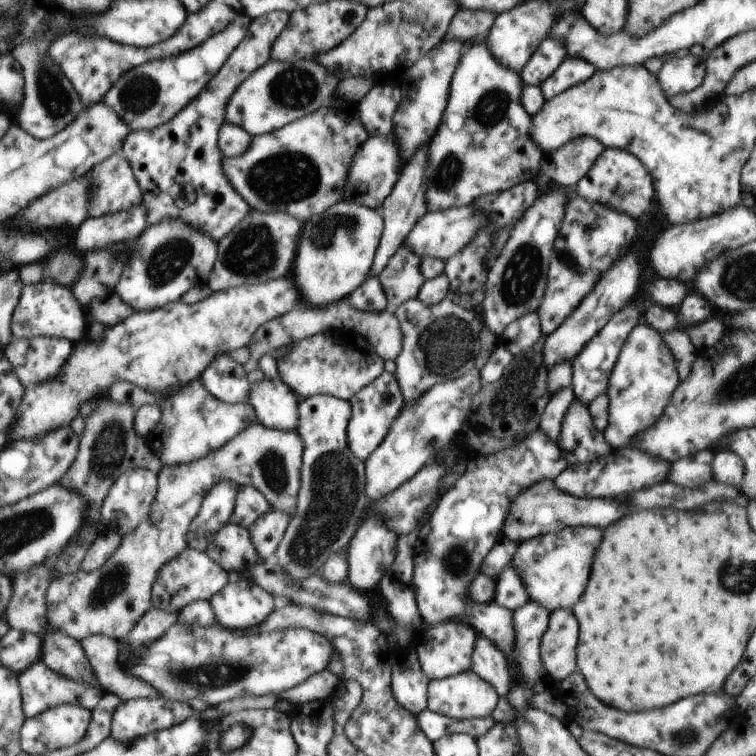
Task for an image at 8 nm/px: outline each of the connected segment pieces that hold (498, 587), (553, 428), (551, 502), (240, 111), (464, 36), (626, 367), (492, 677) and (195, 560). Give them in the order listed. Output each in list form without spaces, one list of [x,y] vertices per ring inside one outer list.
[[[507,566],[501,574],[495,578],[495,593],[493,594],[493,601],[497,602],[499,606],[507,608],[512,612],[523,606],[525,602],[528,602],[529,596],[521,584],[521,578],[519,574]]]
[[[571,386],[559,388],[550,394],[549,401],[545,404],[541,414],[538,430],[545,431],[551,442],[557,443],[557,438],[561,433],[562,420],[573,401],[574,392],[571,391]]]
[[[552,480],[537,482],[527,490],[519,492],[517,498],[511,502],[507,510],[507,521],[503,522],[503,535],[501,537],[511,542],[521,543],[543,534],[553,533],[561,528],[589,526],[605,528],[617,520],[617,500],[603,500],[603,498],[575,498],[555,488]]]
[[[271,60],[239,84],[227,104],[226,122],[241,126],[253,137],[268,134],[326,105],[335,92],[335,86],[335,76],[313,60]]]
[[[459,10],[444,40],[461,40],[463,42],[474,39],[486,39],[496,15],[485,10]]]
[[[644,324],[634,327],[634,331],[622,346],[605,393],[608,404],[607,425],[602,434],[612,450],[629,447],[637,434],[653,426],[656,419],[663,414],[663,409],[679,385],[673,358],[662,335],[651,326]]]
[[[479,638],[471,658],[471,671],[493,687],[498,697],[510,691],[512,676],[507,669],[506,658],[495,648],[495,643],[487,638]]]
[[[188,548],[179,558],[175,558],[171,564],[167,564],[162,570],[158,581],[154,585],[154,607],[159,610],[181,612],[189,604],[197,600],[211,600],[217,592],[220,592],[232,575],[227,573],[205,551]]]

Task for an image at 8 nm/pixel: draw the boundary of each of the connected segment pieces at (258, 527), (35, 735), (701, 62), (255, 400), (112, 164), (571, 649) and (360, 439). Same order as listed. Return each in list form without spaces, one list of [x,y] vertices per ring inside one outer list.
[[[271,510],[264,516],[261,516],[248,531],[251,534],[251,540],[255,544],[255,550],[264,561],[270,561],[275,556],[275,550],[278,549],[279,542],[282,541],[286,527],[289,525],[290,516]]]
[[[63,704],[39,714],[36,718],[26,718],[22,729],[22,751],[31,755],[45,755],[61,748],[79,744],[90,730],[93,712],[85,706]]]
[[[688,52],[679,53],[678,55],[671,56],[670,60],[664,60],[661,70],[656,75],[659,87],[666,98],[675,96],[677,94],[683,95],[689,93],[694,89],[698,89],[702,85],[705,78],[705,59],[704,57],[697,58],[690,55]]]
[[[263,379],[260,382],[254,383],[249,403],[255,408],[258,421],[263,424],[263,426],[273,428],[273,430],[283,430],[285,432],[287,432],[287,430],[291,430],[291,432],[295,431],[295,426],[297,426],[297,421],[299,420],[299,399],[281,379]]]
[[[121,153],[89,170],[87,180],[95,186],[95,202],[91,202],[90,217],[117,214],[144,204],[142,187]]]
[[[558,609],[550,614],[549,625],[541,640],[543,668],[553,680],[564,680],[576,671],[578,623],[571,610]]]
[[[384,371],[377,379],[351,396],[348,402],[351,402],[351,450],[355,450],[355,458],[365,461],[381,445],[405,400],[395,376]]]

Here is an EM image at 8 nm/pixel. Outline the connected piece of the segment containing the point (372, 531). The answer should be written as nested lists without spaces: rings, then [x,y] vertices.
[[[366,512],[365,518],[359,524],[358,530],[355,530],[354,537],[345,547],[347,560],[346,581],[348,584],[361,592],[361,590],[373,590],[375,584],[381,580],[383,572],[381,568],[389,568],[393,558],[398,554],[397,534],[393,534],[391,530],[387,530],[387,526],[383,526],[381,518],[373,512]]]

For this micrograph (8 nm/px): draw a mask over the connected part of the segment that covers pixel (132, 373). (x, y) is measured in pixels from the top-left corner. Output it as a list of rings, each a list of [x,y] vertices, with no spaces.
[[[283,276],[265,284],[251,284],[251,286],[237,286],[229,290],[215,292],[209,300],[199,304],[183,304],[175,302],[175,306],[165,306],[163,310],[155,310],[155,314],[133,314],[125,322],[111,326],[105,330],[101,342],[89,342],[83,340],[75,345],[75,352],[65,370],[41,386],[26,388],[19,418],[11,430],[13,441],[35,440],[37,436],[45,436],[51,430],[68,428],[77,418],[83,402],[89,402],[101,394],[107,394],[115,382],[127,380],[133,382],[153,394],[175,394],[181,388],[189,386],[193,380],[202,378],[203,372],[214,362],[215,356],[223,352],[233,352],[238,348],[244,348],[258,333],[261,326],[269,323],[273,318],[282,317],[291,310],[291,306],[297,300],[295,284],[291,284],[291,276]]]

